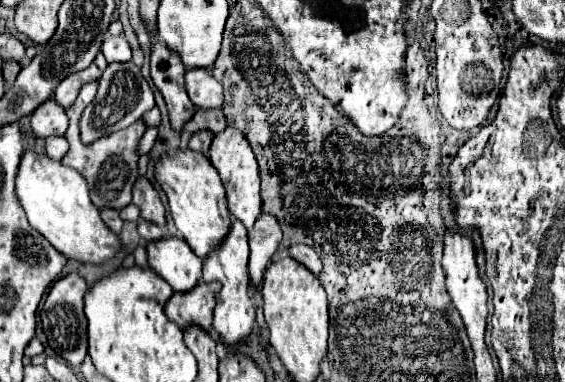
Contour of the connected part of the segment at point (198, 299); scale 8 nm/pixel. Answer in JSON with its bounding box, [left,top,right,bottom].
[165,284,213,330]

